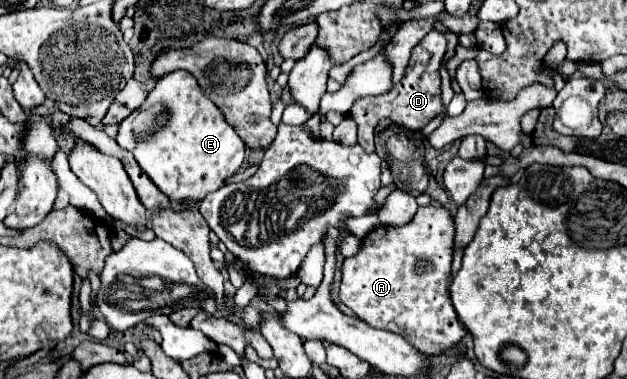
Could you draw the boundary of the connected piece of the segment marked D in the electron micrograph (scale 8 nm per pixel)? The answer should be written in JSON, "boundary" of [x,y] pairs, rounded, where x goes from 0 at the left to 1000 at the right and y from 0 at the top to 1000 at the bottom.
{"boundary":[[[691,77],[684,82],[684,92],[678,92],[678,103],[659,124],[656,156],[652,156],[652,177],[649,193],[643,203],[643,219],[633,219],[627,235],[620,235],[614,251],[598,251],[598,256],[582,256],[582,261],[569,261],[569,272],[563,277],[563,288],[557,293],[553,309],[560,309],[569,335],[573,335],[573,383],[579,388],[579,398],[595,404],[598,383],[595,383],[595,340],[608,314],[624,314],[627,325],[668,351],[694,303],[700,303],[703,288],[703,203],[700,203],[700,172],[703,156],[713,135],[713,103],[703,82]]]}

